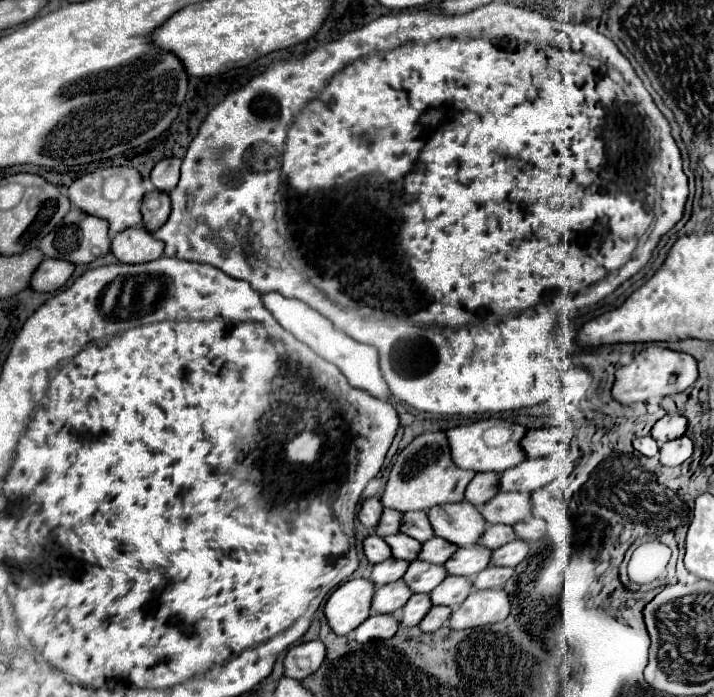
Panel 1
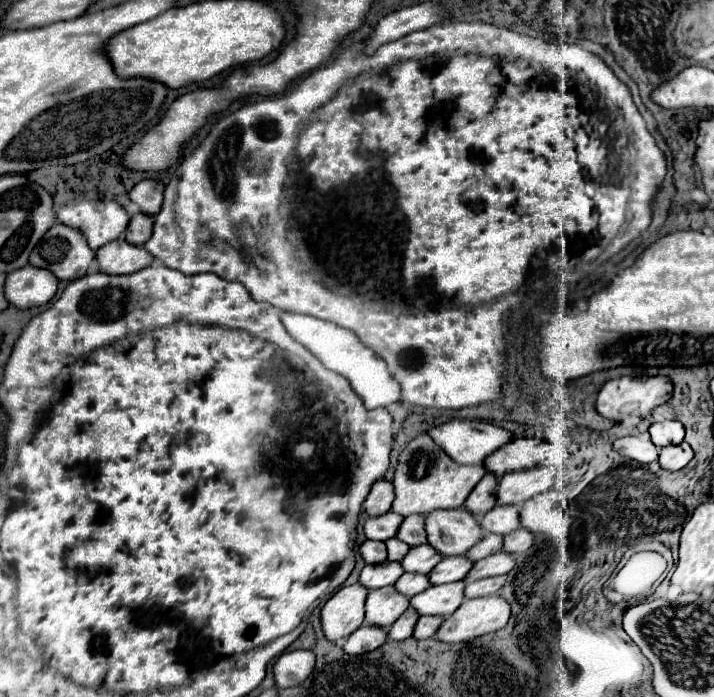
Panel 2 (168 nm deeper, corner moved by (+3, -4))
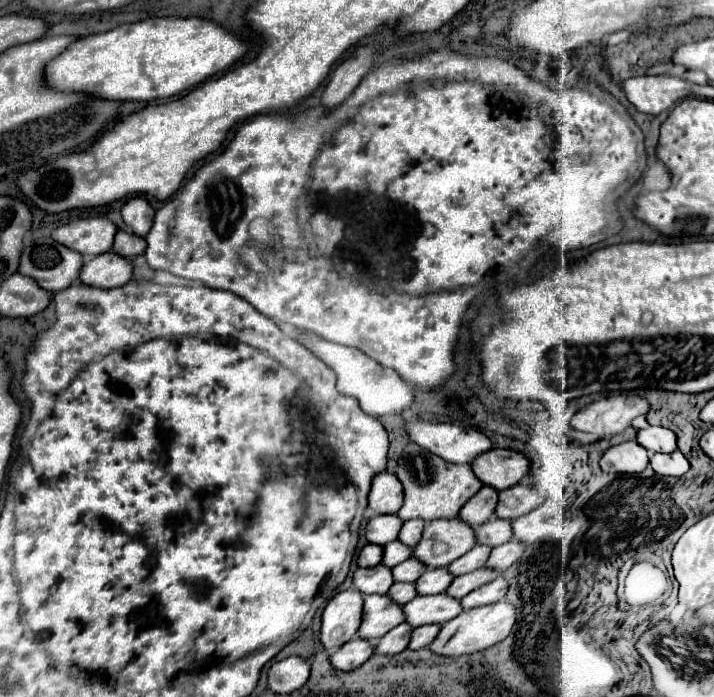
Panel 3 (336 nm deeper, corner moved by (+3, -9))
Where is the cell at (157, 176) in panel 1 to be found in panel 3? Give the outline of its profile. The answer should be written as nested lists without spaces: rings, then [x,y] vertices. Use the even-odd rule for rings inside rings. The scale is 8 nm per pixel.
[[[136,196],[124,204],[122,218],[124,218],[124,224],[132,230],[132,234],[144,238],[148,234],[148,230],[152,228],[154,210],[144,198]]]

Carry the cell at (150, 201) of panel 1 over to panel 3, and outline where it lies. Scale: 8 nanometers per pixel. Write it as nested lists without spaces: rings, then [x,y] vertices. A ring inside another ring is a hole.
[[[116,232],[114,236],[114,252],[122,258],[132,258],[132,256],[140,256],[146,250],[146,242],[144,238],[136,238],[130,232]]]

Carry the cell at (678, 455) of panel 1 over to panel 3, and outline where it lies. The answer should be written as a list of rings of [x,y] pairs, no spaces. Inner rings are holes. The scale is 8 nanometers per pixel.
[[[674,450],[670,454],[652,454],[650,466],[660,476],[682,476],[688,472],[688,460],[680,450]]]

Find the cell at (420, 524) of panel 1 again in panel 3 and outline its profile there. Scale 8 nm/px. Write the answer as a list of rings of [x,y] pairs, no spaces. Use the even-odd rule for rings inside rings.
[[[408,520],[408,522],[404,522],[404,526],[402,526],[402,530],[400,530],[398,540],[400,540],[400,542],[404,542],[406,546],[414,548],[414,546],[418,544],[418,540],[422,538],[424,524],[426,524],[424,520]]]

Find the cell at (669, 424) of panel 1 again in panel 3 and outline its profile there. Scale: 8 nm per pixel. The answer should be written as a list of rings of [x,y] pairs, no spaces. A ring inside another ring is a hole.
[[[648,426],[646,430],[638,430],[636,440],[650,452],[672,452],[676,450],[676,434],[662,426]]]

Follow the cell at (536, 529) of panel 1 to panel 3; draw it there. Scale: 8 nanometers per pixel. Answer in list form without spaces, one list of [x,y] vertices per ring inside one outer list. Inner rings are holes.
[[[510,540],[504,546],[496,546],[490,552],[490,558],[486,562],[486,568],[504,572],[506,568],[510,568],[520,558],[522,552],[524,552],[524,546],[520,546],[520,542],[516,542],[516,540]]]

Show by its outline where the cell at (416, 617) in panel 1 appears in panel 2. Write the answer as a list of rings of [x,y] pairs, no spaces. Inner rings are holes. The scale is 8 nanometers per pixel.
[[[408,607],[408,609],[394,621],[394,625],[388,629],[388,637],[390,637],[390,639],[396,639],[396,641],[408,639],[408,637],[412,635],[418,619],[420,619],[420,615],[416,615],[416,609]]]

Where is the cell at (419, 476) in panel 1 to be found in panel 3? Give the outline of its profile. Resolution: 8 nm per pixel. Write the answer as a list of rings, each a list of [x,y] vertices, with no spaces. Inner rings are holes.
[[[412,442],[406,444],[398,460],[396,476],[404,486],[404,506],[398,510],[398,516],[404,522],[412,518],[426,522],[438,518],[458,518],[460,508],[482,488],[482,482],[472,474],[472,468],[468,464],[450,464]]]

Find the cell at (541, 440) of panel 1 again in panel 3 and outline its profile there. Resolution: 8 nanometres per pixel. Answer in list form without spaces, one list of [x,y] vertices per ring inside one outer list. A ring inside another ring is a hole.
[[[492,448],[480,454],[470,466],[484,486],[492,486],[498,492],[518,484],[530,470],[528,458],[516,450],[502,448]]]

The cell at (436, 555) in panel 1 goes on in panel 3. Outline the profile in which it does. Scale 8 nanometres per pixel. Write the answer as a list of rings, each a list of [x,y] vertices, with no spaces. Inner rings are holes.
[[[408,558],[408,562],[402,562],[400,566],[392,568],[392,576],[396,582],[416,582],[420,574],[424,574],[426,566],[418,562],[416,558]]]

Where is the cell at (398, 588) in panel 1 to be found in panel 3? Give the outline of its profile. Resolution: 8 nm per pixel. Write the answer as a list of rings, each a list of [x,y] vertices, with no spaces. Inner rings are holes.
[[[386,594],[364,596],[364,618],[356,636],[364,640],[378,640],[400,622],[404,622],[402,606],[396,606]]]

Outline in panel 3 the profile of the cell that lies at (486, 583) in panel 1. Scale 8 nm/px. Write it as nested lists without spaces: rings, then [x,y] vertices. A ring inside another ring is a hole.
[[[498,576],[496,580],[484,584],[482,588],[476,588],[468,596],[464,596],[460,600],[460,604],[462,604],[464,610],[484,606],[484,604],[494,604],[494,602],[500,602],[506,596],[506,590],[508,590],[508,582],[504,580],[504,576]]]

